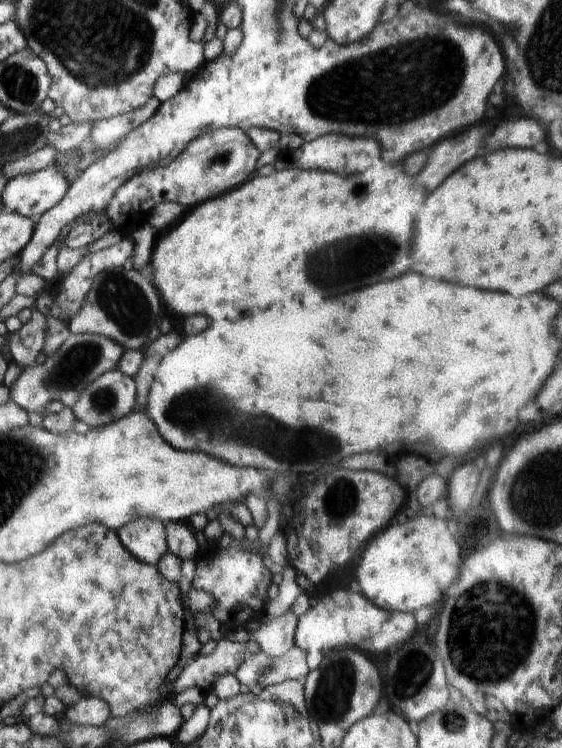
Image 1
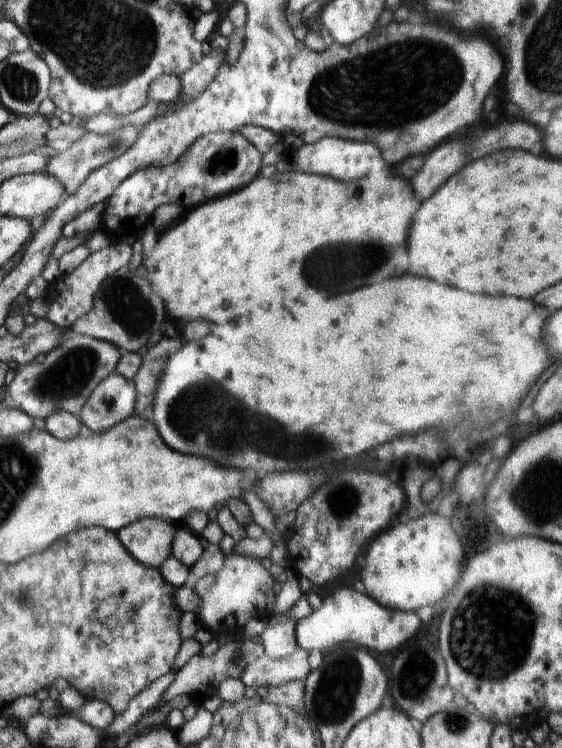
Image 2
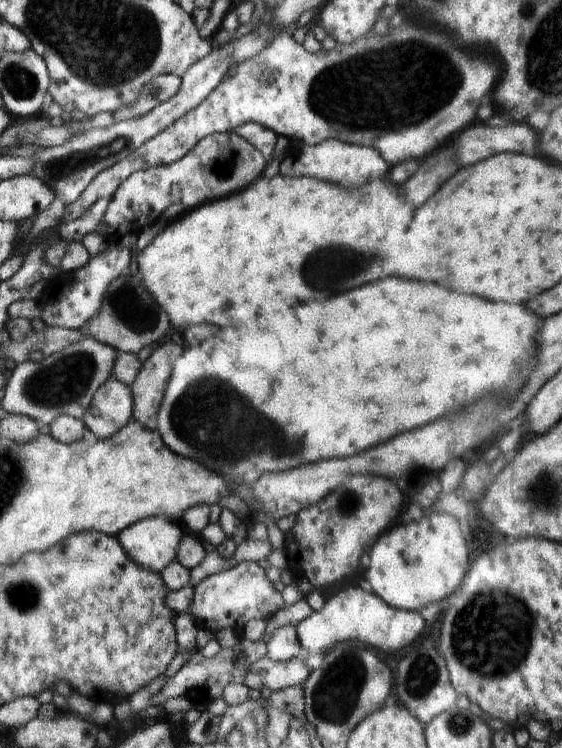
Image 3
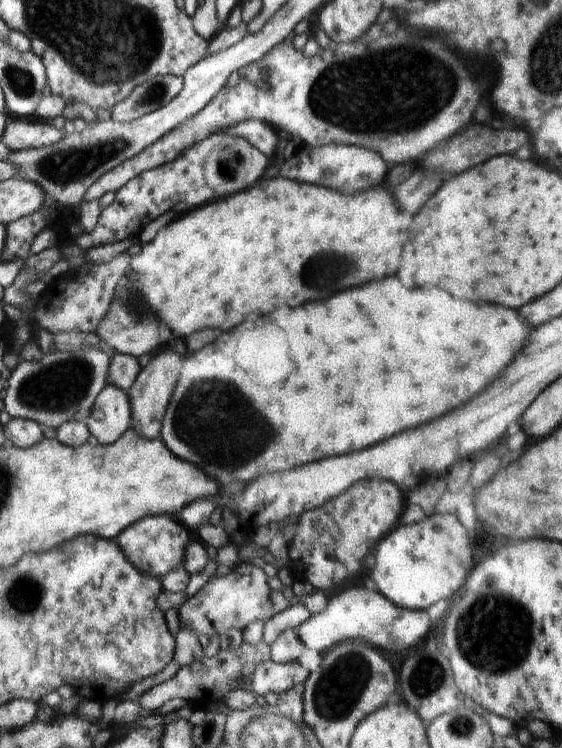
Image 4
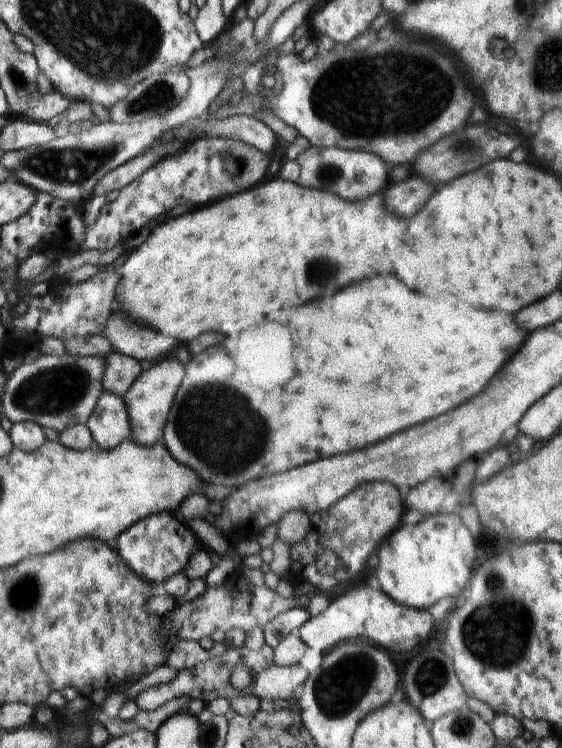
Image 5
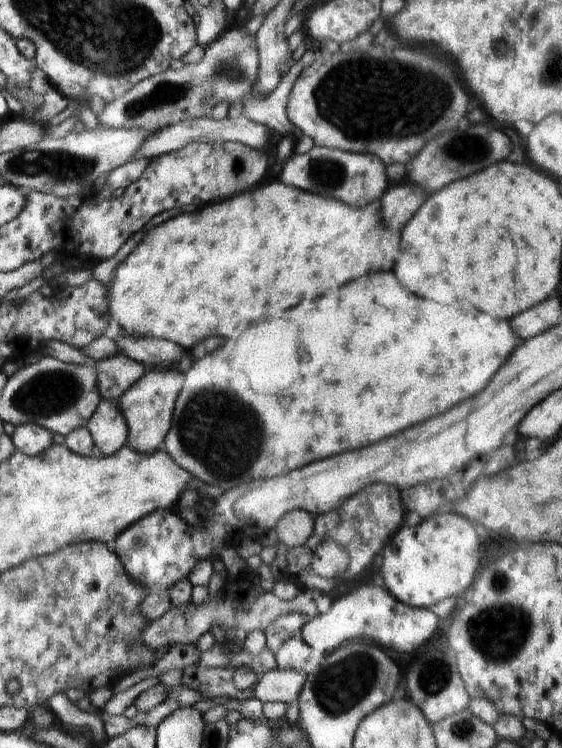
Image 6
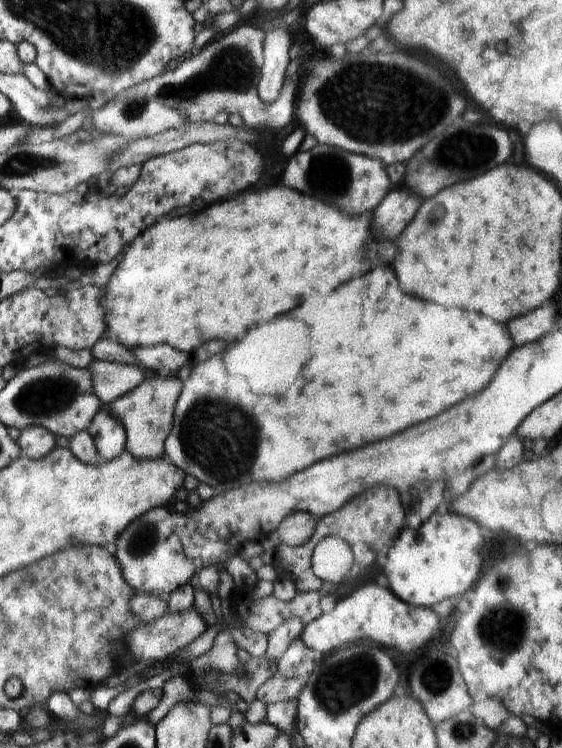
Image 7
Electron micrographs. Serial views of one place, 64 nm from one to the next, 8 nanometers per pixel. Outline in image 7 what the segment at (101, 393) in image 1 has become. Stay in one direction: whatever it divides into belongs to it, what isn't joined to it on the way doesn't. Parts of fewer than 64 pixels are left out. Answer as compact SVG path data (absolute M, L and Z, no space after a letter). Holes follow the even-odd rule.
M101 406L87 432L92 436L96 451L102 461L110 462L125 452L126 434L124 434L122 424L118 422L118 418L108 412L107 406Z

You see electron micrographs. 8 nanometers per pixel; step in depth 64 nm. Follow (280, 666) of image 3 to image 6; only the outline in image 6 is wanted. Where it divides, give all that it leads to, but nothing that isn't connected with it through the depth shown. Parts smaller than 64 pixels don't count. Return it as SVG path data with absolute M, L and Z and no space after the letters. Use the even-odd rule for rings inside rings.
M270 670L254 684L253 696L260 702L281 702L297 704L307 674L296 670Z

